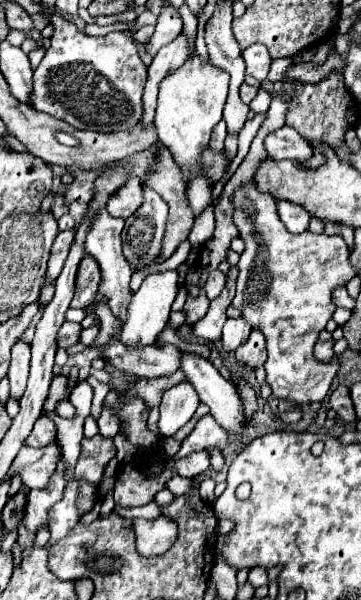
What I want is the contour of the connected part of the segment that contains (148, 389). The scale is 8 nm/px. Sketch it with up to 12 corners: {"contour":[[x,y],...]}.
{"contour":[[181,370],[171,376],[141,380],[131,386],[133,396],[145,398],[147,406],[159,406],[165,390],[185,382]]}

